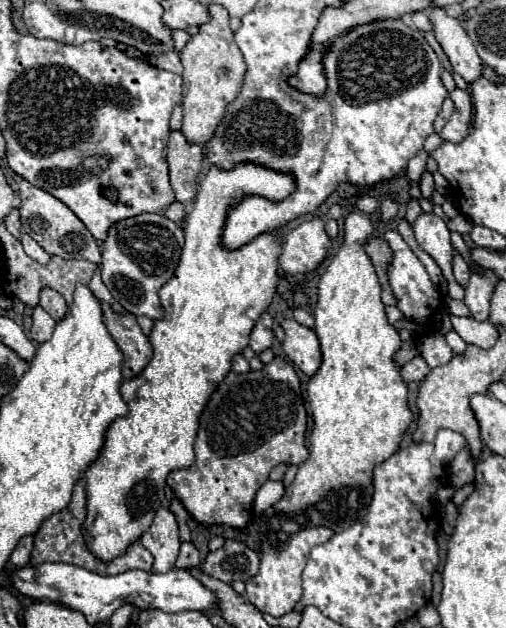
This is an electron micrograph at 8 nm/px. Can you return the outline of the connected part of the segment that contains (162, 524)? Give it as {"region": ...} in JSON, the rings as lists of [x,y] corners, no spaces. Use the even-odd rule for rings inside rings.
{"region":[[[168,507],[158,509],[150,529],[140,537],[140,543],[154,555],[154,573],[166,573],[174,569],[180,539],[176,517]]]}

